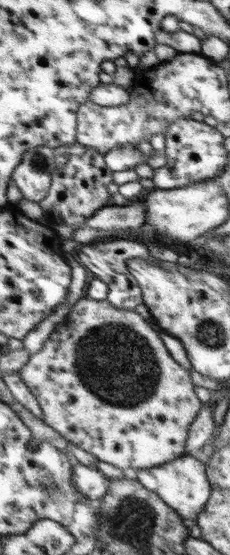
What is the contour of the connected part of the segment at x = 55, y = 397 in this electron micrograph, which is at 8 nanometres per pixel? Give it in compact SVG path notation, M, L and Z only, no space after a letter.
M82 298L77 301L65 320L57 325L53 333L44 343L44 346L35 354L31 355L30 361L19 372L21 379L39 399L43 411L43 420L51 425L58 433L61 433L68 441L95 456L100 461L110 463L126 474L134 474L140 469L150 469L174 461L187 454L187 441L192 422L199 415L204 402L196 393L196 385L192 383L192 377L187 369L178 363L167 345L160 337L160 333L146 321L136 310L125 310L112 305L111 301L98 301L92 298Z

